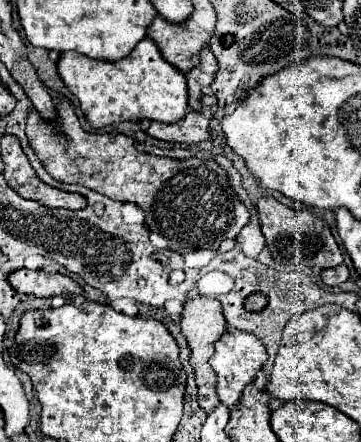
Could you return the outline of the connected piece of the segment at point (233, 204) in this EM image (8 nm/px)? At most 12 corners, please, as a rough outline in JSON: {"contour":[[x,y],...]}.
{"contour":[[55,98],[29,142],[55,180],[137,204],[179,254],[249,222],[213,158],[85,132]]}

